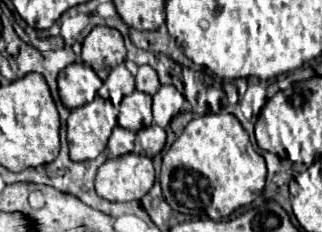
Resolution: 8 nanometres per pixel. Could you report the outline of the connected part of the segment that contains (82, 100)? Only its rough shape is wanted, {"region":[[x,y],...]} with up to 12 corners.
{"region":[[77,60],[59,74],[61,102],[73,110],[91,102],[101,78]]}

